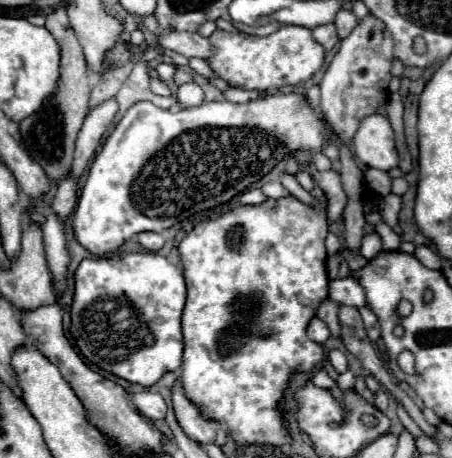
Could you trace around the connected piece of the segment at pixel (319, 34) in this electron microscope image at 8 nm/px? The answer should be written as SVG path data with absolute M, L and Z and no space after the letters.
M325 24L325 26L317 26L317 28L313 28L313 38L315 38L325 50L331 50L331 48L339 42L335 24Z

